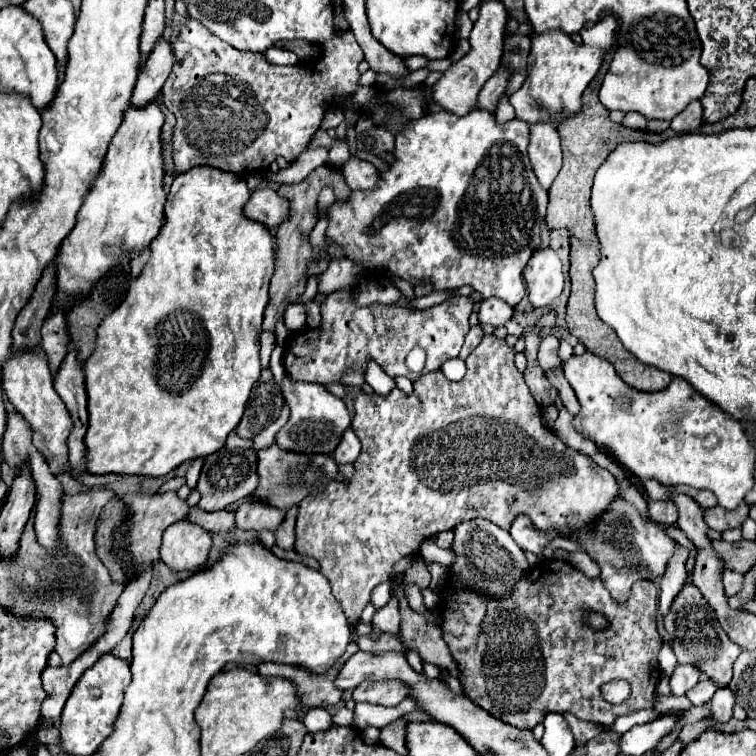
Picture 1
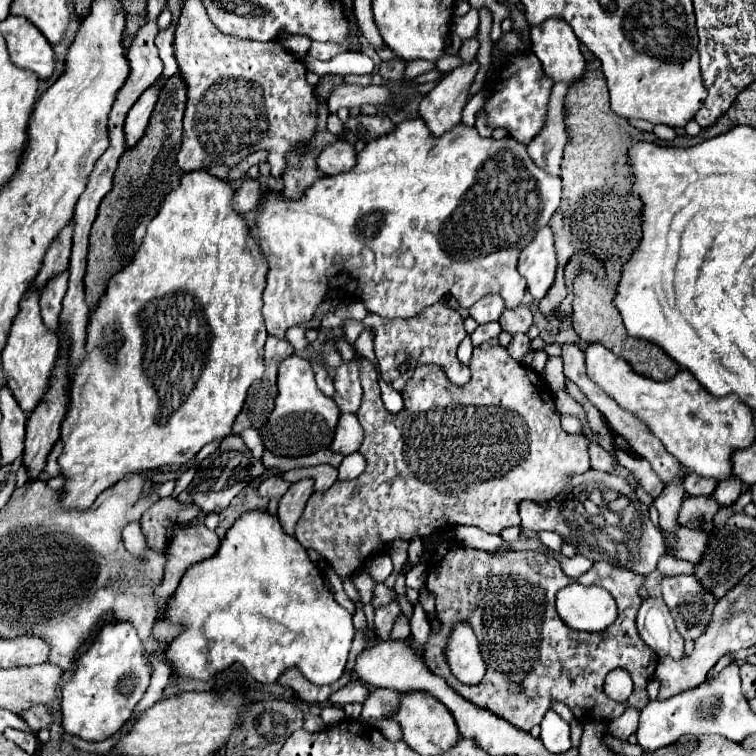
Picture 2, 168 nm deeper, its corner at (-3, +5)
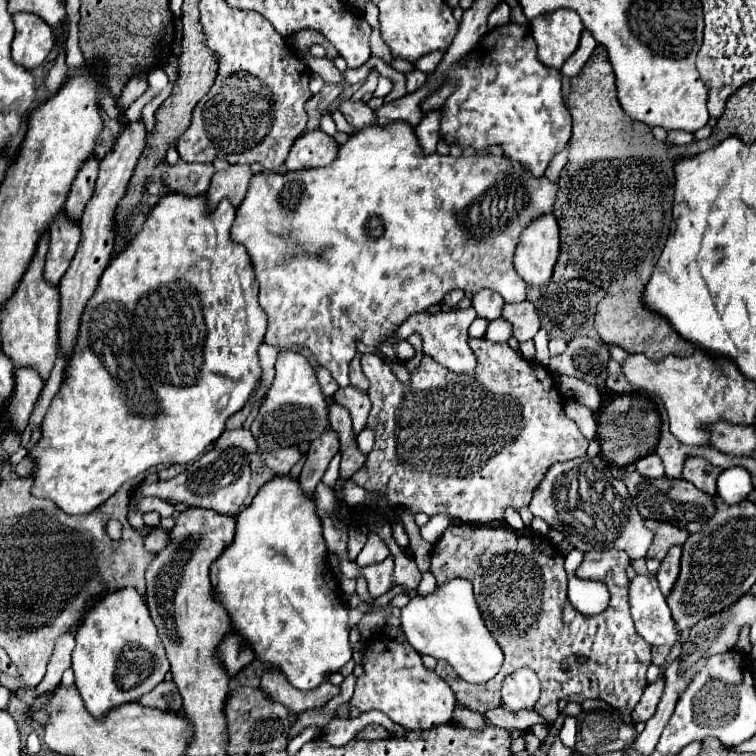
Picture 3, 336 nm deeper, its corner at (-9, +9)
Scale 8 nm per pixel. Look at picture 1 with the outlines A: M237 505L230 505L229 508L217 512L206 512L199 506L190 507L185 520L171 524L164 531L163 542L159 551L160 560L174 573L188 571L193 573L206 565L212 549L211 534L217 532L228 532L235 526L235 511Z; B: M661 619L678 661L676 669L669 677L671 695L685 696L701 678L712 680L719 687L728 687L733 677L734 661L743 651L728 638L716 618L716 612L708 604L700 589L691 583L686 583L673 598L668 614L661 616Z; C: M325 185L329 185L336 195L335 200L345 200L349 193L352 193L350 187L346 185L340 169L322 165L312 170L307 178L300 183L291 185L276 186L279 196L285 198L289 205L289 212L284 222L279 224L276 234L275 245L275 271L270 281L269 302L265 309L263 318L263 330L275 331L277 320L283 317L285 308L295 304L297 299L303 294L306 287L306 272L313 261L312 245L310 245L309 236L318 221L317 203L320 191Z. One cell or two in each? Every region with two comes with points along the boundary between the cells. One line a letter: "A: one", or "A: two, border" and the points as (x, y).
A: two, border (185, 519), (196, 523), (211, 533)
B: two, border (678, 663), (692, 663), (702, 672), (704, 677)
C: one

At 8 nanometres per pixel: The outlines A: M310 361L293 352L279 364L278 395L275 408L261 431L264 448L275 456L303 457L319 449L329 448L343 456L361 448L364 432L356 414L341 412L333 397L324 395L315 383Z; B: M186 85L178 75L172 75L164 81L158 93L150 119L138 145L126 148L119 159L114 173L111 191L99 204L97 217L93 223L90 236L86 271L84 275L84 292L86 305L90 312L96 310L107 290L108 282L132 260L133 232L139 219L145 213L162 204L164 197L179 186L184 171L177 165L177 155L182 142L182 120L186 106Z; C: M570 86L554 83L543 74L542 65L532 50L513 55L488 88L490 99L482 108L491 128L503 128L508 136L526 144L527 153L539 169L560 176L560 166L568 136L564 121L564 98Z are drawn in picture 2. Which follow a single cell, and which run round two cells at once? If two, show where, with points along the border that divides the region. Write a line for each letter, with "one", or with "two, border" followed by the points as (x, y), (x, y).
A: two, border (341, 412), (338, 416), (334, 436), (329, 448)
B: one
C: two, border (554, 83), (546, 103), (542, 127), (530, 141), (525, 143)

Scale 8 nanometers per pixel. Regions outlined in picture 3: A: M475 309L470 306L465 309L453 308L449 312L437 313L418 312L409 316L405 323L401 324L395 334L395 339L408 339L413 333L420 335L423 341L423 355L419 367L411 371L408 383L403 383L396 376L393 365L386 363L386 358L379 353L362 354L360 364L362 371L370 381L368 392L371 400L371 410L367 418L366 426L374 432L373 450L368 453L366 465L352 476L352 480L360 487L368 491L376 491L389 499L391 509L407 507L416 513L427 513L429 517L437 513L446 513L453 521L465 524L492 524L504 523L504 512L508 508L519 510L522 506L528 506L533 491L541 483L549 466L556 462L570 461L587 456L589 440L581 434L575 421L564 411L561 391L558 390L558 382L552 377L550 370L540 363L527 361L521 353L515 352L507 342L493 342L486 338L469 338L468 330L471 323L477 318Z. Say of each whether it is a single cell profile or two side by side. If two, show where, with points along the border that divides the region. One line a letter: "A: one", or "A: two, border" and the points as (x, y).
A: two, border (469, 338), (468, 345), (476, 361), (471, 371), (456, 372), (424, 354)

